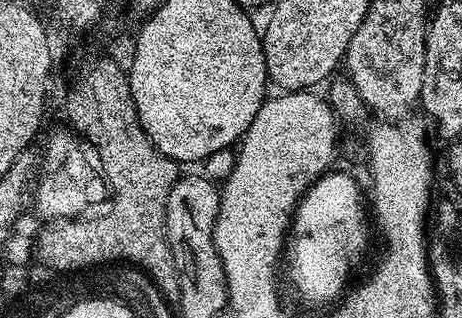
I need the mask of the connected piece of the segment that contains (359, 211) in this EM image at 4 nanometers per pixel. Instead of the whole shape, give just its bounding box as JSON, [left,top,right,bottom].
[288,171,368,301]

